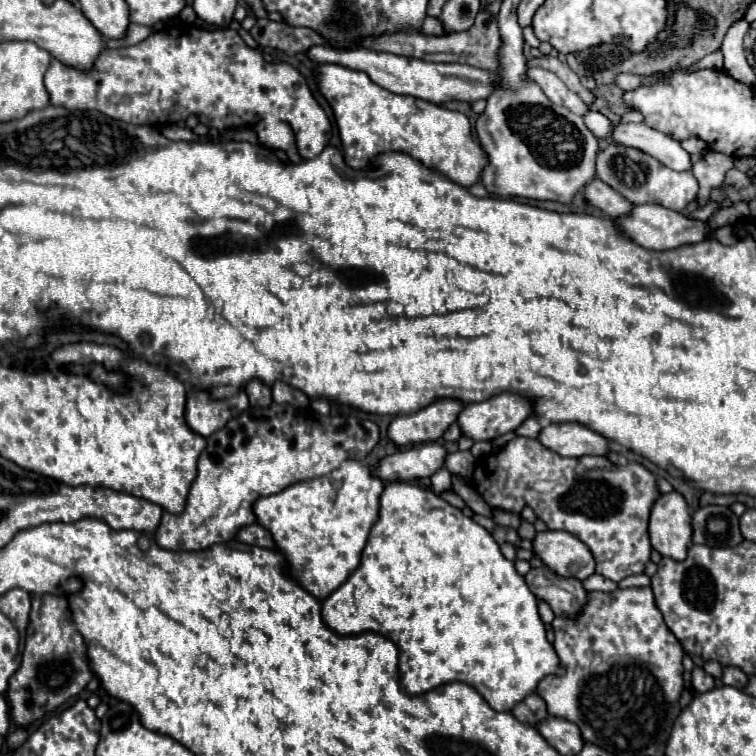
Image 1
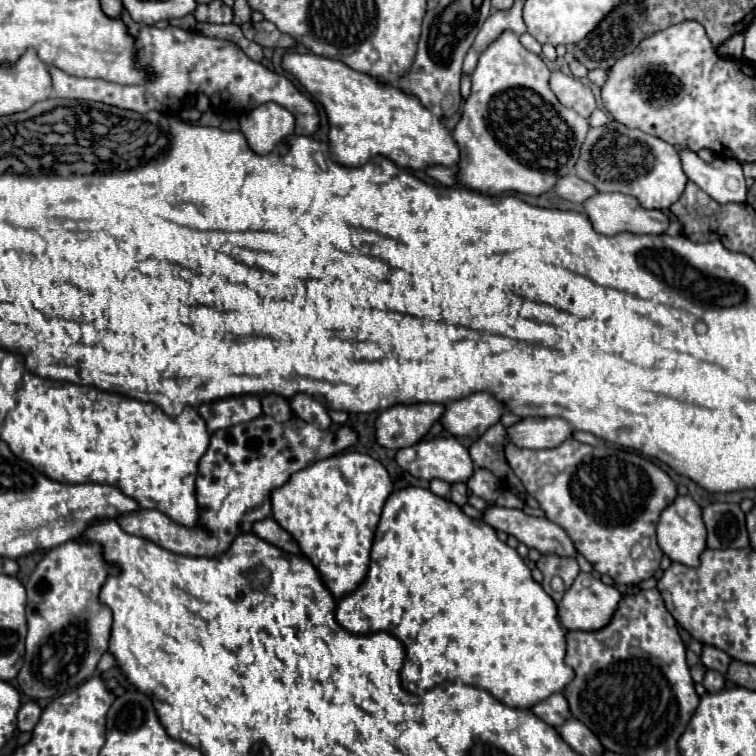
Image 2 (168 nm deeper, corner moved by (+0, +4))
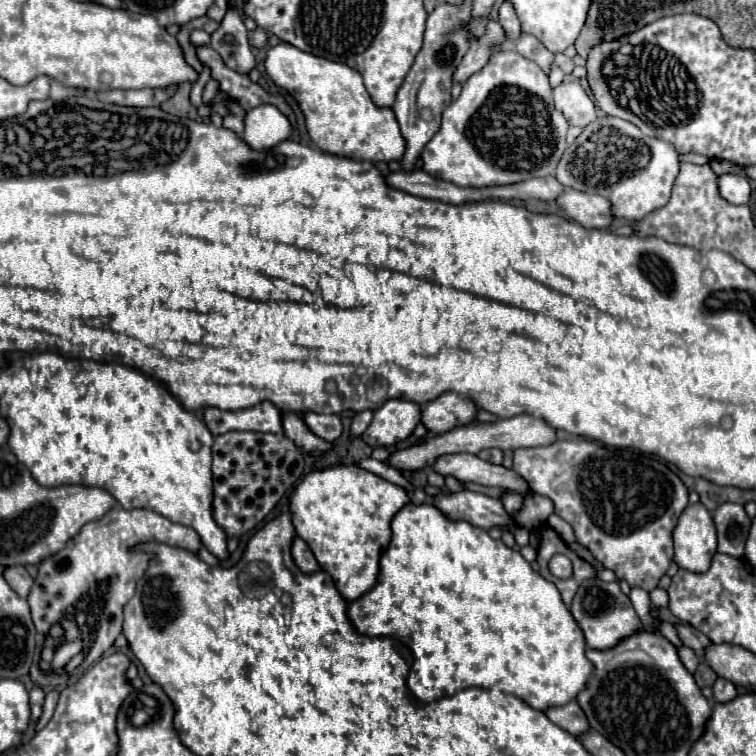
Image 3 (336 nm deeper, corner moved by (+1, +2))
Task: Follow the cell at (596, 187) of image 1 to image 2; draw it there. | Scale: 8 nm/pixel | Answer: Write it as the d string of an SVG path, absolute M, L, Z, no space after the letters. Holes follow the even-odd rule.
M566 174L562 176L562 180L558 180L558 184L554 184L554 192L564 198L564 200L570 200L570 202L576 202L576 204L582 204L586 198L590 198L592 194L596 194L594 186L580 180L576 174Z

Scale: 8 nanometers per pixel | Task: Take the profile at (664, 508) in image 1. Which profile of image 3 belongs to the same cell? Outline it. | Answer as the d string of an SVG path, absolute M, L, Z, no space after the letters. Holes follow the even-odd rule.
M701 502L689 504L681 512L673 528L673 548L673 560L679 568L691 572L705 572L709 568L709 562L717 552L717 536L713 518Z

